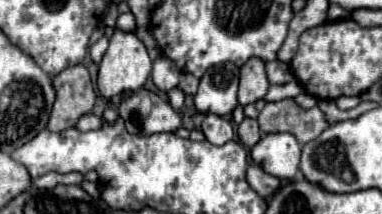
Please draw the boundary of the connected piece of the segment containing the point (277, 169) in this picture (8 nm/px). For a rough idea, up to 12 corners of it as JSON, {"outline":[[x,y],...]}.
{"outline":[[266,133],[250,149],[264,173],[292,179],[300,145],[290,133]]}

